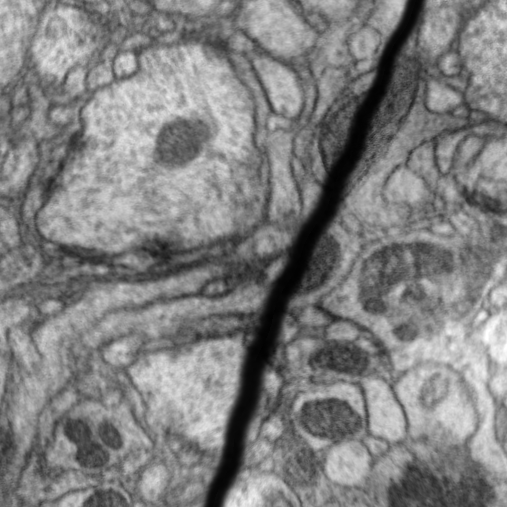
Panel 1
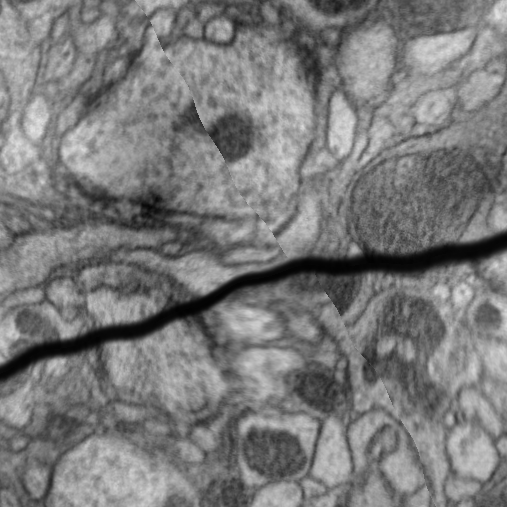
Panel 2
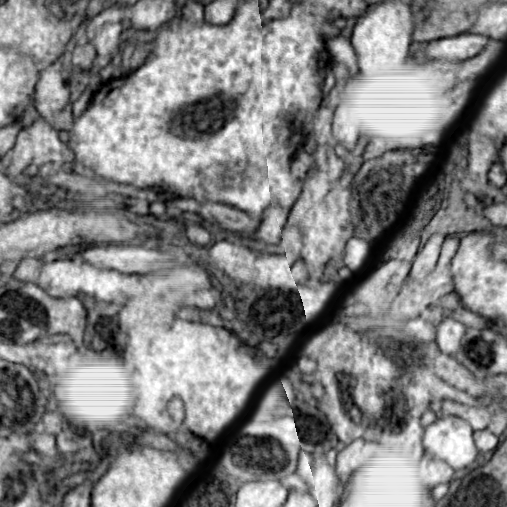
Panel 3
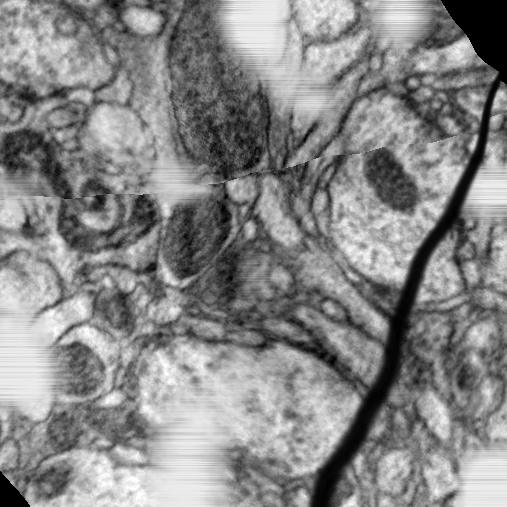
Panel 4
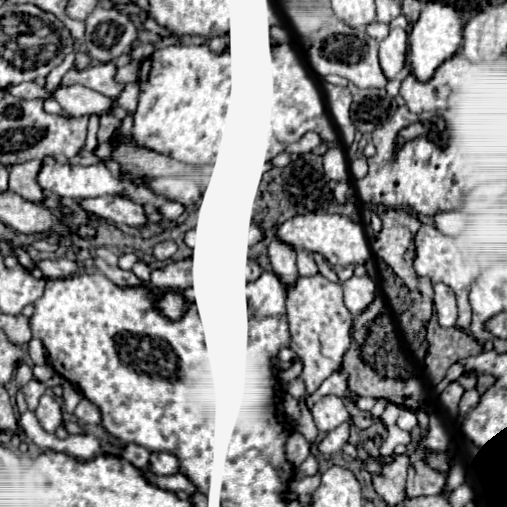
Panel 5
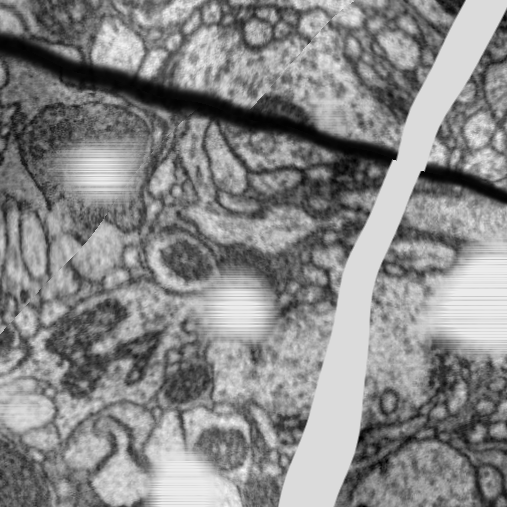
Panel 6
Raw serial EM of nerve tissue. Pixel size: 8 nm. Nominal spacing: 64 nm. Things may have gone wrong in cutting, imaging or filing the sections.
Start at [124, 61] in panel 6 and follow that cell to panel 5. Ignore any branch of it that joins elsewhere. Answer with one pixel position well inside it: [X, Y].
[338, 506]

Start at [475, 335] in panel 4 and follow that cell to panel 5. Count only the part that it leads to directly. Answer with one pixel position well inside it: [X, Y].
[6, 355]

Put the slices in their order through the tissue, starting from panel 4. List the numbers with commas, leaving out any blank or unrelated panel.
4, 1, 2, 6, 3, 5

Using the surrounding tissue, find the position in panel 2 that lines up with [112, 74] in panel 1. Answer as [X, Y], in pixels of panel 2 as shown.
[202, 30]

